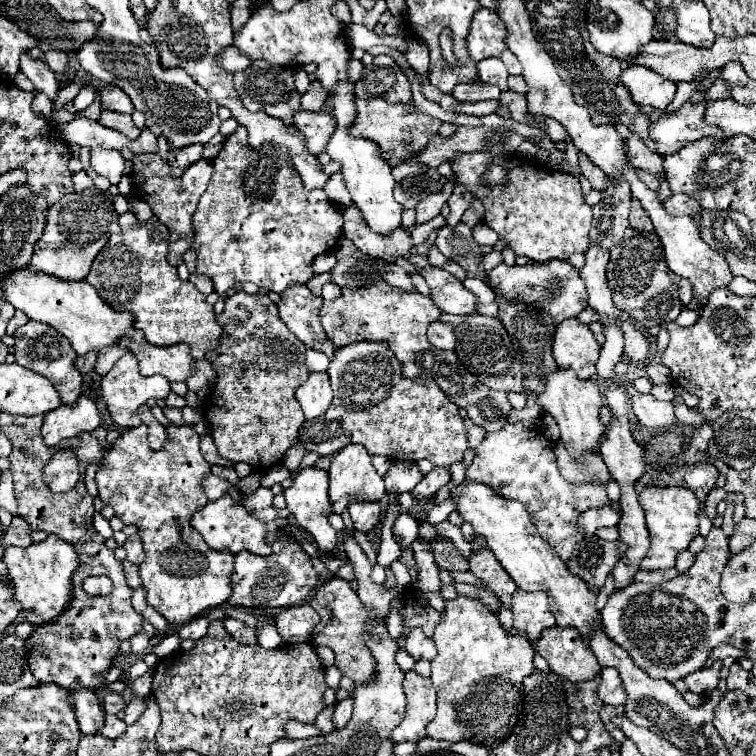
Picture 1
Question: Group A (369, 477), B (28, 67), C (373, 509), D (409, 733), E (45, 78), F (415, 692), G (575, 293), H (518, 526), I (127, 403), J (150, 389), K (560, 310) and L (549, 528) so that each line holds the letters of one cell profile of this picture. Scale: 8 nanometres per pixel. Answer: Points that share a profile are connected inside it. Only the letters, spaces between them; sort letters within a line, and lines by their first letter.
A
B E
C
D F
G K
H
I J
L

